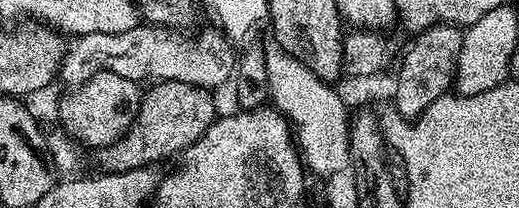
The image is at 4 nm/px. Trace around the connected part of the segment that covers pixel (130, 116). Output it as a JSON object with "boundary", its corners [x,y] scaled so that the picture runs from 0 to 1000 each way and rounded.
{"boundary":[[[216,346],[179,356],[179,375],[171,375],[156,409],[139,418],[131,442],[137,447],[114,500],[114,577],[121,591],[116,596],[119,630],[154,697],[177,692],[177,716],[183,721],[225,683],[225,663],[233,663],[252,620],[252,591],[264,567],[268,495],[276,486],[276,442],[262,389],[233,375],[233,356],[218,356]]]}

